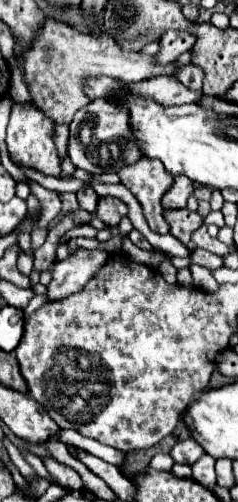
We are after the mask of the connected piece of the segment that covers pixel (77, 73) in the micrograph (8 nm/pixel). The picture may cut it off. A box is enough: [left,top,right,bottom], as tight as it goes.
[20,19,174,125]

